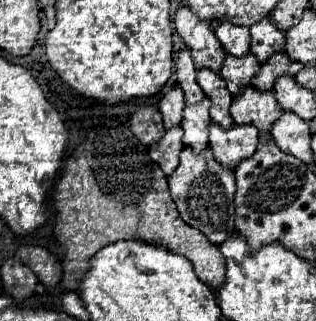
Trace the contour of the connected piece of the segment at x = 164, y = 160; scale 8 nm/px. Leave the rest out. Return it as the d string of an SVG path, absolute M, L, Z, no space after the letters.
M172 126L164 132L164 136L150 146L150 158L162 168L168 176L178 166L178 156L182 150L182 126Z

